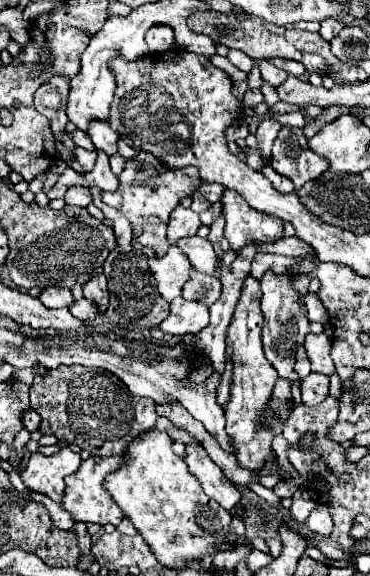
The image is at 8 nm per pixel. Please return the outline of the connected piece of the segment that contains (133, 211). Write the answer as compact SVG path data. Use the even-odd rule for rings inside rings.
M139 152L135 160L127 160L125 170L119 174L119 190L117 192L103 192L103 202L111 208L117 208L133 228L133 236L143 244L151 246L157 256L163 256L169 248L169 242L165 238L167 232L167 222L171 210L179 204L183 196L189 196L197 190L201 184L197 178L197 172L193 168L183 168L183 170L165 170L157 158L147 152ZM191 170L191 176L189 176Z

